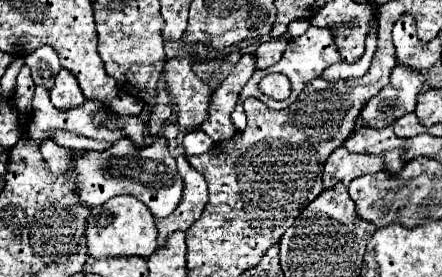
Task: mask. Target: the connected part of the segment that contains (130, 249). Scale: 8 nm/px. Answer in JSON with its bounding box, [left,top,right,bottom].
[86,195,158,259]

